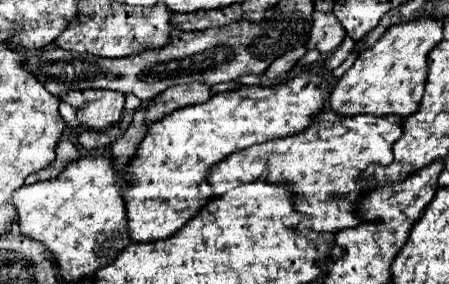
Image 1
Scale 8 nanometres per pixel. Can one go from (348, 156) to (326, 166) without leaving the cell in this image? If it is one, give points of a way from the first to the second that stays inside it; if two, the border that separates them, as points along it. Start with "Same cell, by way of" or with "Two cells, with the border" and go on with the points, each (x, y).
Same cell, by way of (332, 160)

